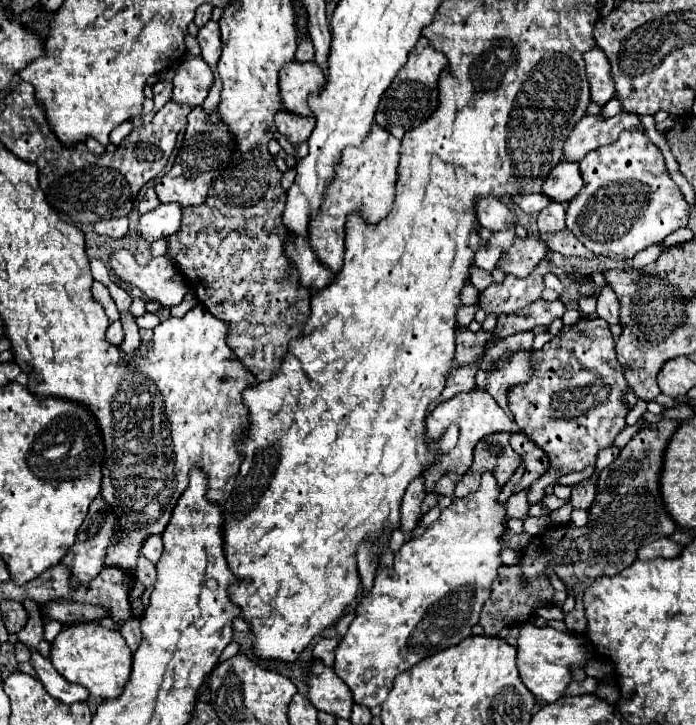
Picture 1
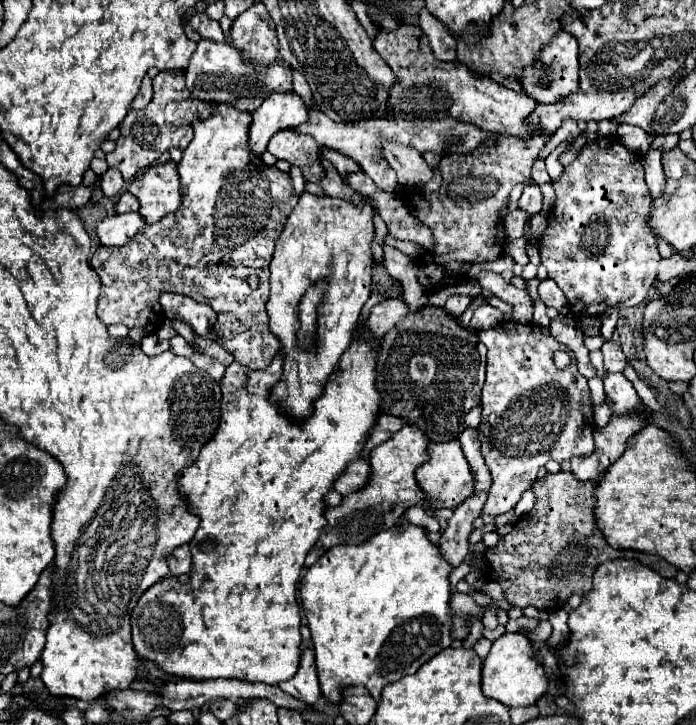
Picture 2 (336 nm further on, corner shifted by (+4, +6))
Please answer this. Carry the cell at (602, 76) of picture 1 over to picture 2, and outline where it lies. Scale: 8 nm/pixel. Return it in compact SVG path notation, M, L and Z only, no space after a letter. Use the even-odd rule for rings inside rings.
M560 30L534 58L530 66L524 68L518 84L522 92L536 100L538 104L556 104L558 98L566 98L568 94L578 90L578 42L568 32Z

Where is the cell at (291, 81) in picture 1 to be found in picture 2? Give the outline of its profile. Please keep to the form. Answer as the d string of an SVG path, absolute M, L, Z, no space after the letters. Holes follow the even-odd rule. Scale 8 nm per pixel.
M276 92L268 100L264 100L264 104L256 112L252 112L252 124L248 132L250 152L256 158L260 158L276 132L296 128L298 124L302 124L302 120L306 120L306 116L308 108L304 108L302 100L298 100L294 92L292 94Z

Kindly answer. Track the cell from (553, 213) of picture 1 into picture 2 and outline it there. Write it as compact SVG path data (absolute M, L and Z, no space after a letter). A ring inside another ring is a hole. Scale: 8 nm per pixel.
M520 210L510 212L510 214L502 220L508 238L522 238L522 236L524 236L526 220L528 220L528 214L526 214L526 212L520 212Z

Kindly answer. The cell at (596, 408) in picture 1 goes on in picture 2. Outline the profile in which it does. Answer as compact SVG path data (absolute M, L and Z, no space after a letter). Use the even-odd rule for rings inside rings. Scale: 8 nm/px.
M508 320L508 322L500 322L500 324L498 324L498 326L494 326L494 328L488 328L488 330L478 330L478 338L480 338L480 342L482 342L482 344L484 344L484 346L486 346L486 348L488 348L488 364L486 364L486 382L484 382L484 388L482 388L482 420L480 420L480 426L478 426L478 432L480 432L480 450L482 450L482 458L484 458L484 462L486 462L486 466L488 466L488 468L490 468L490 474L492 474L492 488L490 488L490 494L488 494L488 500L486 500L486 504L484 504L484 510L482 510L482 514L490 514L490 516L500 516L500 514L506 514L506 512L508 512L508 510L512 510L512 508L514 508L514 506L516 506L516 502L518 502L518 500L520 500L520 496L522 496L522 494L524 494L524 492L526 492L526 490L528 490L528 488L530 488L530 486L532 486L532 484L534 484L534 480L536 480L536 472L538 472L538 470L540 470L540 468L542 468L542 466L544 466L544 464L546 464L546 462L548 462L548 460L556 460L556 462L564 462L564 460L570 460L570 458L574 458L574 456L590 456L590 452L592 452L592 450L594 450L594 440L592 440L592 434L594 434L594 428L596 428L596 424L594 424L594 410L592 410L592 402L590 402L590 390L588 390L588 382L586 382L586 378L584 378L584 376L582 376L582 374L580 374L580 372L578 372L578 368L576 368L576 360L574 360L574 352L572 352L572 350L568 350L568 348L564 348L564 346L562 346L562 344L560 344L560 342L556 342L556 340L554 340L554 338L552 338L552 334L550 334L550 330L548 330L548 328L542 328L542 326L538 326L538 324L520 324L520 322L514 322L514 320ZM562 348L564 348L564 350L566 350L566 352L568 352L568 354L570 354L570 358L572 358L572 362L570 362L570 366L568 366L568 368L564 368L564 370L560 370L560 368L556 368L556 366L554 366L554 362L552 362L552 354L554 354L554 352L556 352L556 350L562 350Z

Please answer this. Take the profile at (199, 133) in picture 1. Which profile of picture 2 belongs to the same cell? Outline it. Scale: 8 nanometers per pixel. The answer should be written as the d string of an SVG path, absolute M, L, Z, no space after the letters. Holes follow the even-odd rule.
M174 162L146 170L138 176L128 192L140 202L140 216L146 224L154 224L170 212L178 210L180 190L178 190L178 172Z

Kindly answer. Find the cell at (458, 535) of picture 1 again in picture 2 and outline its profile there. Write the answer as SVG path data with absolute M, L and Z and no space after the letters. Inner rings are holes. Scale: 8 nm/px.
M400 522L398 526L394 526L390 530L384 530L378 536L372 536L370 540L366 540L366 544L332 548L330 552L324 552L312 568L306 570L304 578L300 580L300 598L302 598L302 606L306 610L306 620L310 622L310 632L312 632L314 652L316 652L316 668L318 668L320 692L330 704L340 704L342 702L342 690L348 688L348 686L358 686L358 684L366 686L374 700L380 700L380 690L386 684L396 682L402 676L414 674L424 662L428 662L432 656L436 656L438 652L442 652L444 648L448 648L452 644L452 638L450 638L452 616L450 616L450 608L448 608L448 600L452 596L450 582L448 582L450 572L452 572L452 568L446 564L446 560L442 560L442 556L438 556L438 546L432 544L426 538L426 530L420 528L420 526L408 524L408 522Z

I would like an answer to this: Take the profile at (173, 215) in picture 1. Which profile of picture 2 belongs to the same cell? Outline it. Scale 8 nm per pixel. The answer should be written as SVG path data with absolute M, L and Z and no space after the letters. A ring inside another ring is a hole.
M138 212L114 214L98 222L96 234L102 246L122 246L126 244L126 240L134 238L134 232L138 232L138 228L142 226L142 216L138 216Z

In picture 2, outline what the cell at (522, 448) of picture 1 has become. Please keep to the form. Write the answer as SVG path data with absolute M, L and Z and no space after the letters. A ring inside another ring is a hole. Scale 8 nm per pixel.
M480 492L480 494L474 494L472 498L464 500L454 510L454 516L448 520L448 526L442 532L442 538L436 542L436 546L440 548L440 554L452 568L458 568L458 564L468 554L468 536L472 532L472 520L480 516L486 496L488 494Z

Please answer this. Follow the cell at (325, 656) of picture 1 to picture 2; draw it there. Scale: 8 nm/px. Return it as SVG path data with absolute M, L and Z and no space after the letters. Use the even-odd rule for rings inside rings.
M304 650L296 676L286 680L286 682L280 682L278 686L286 694L290 694L290 696L294 696L298 700L304 700L308 704L316 704L320 700L320 686L318 686L318 678L316 678L314 652L312 650Z

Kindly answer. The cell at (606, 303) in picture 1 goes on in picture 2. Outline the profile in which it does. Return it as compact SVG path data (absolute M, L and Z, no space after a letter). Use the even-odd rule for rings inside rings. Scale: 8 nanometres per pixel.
M606 374L604 388L606 388L606 398L612 406L612 412L616 416L624 416L634 410L644 412L644 402L638 398L634 386L630 384L630 380L624 378L624 374Z

